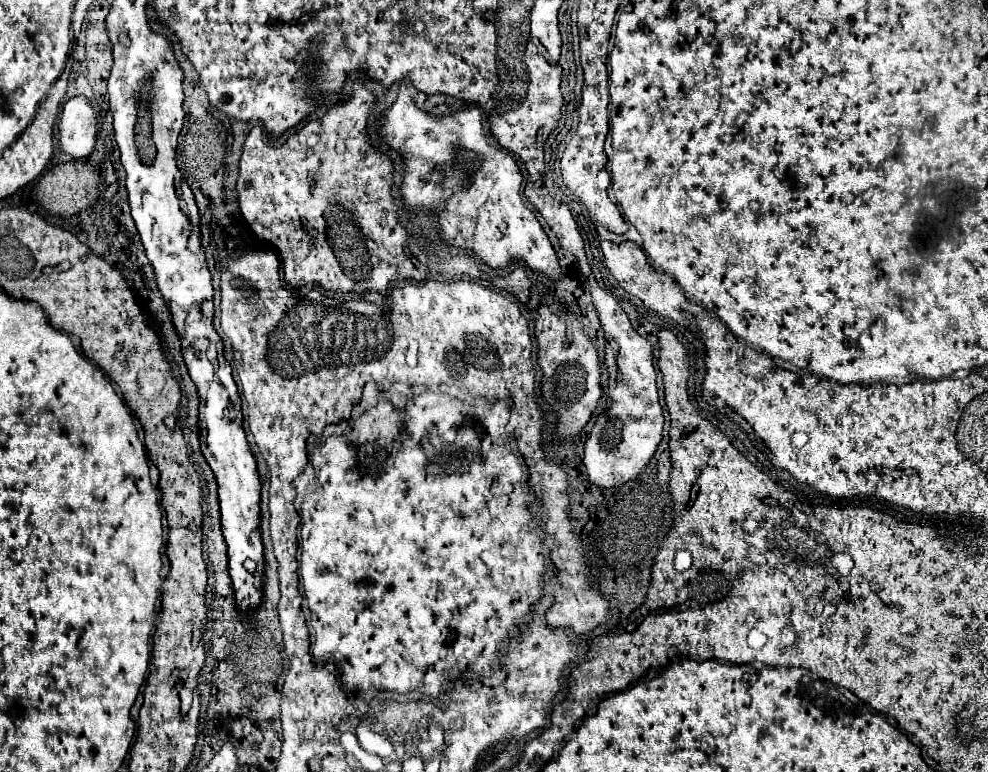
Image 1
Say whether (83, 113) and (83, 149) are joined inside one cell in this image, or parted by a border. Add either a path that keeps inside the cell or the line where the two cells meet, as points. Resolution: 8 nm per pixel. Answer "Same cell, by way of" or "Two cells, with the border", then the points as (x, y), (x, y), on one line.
Same cell, by way of (78, 131)

